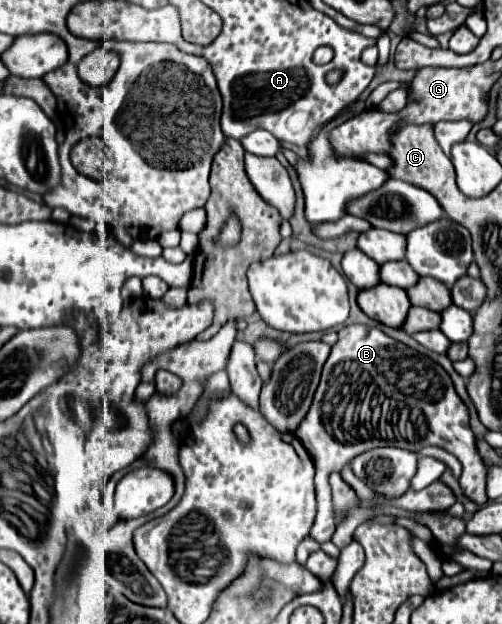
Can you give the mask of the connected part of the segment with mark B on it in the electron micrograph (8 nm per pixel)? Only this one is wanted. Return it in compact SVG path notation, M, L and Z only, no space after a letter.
M350 324L338 332L338 342L332 346L330 358L324 364L320 386L314 394L312 406L306 418L300 422L298 430L294 432L298 440L302 440L306 452L310 454L316 466L316 498L318 498L318 514L316 522L310 530L310 538L318 544L324 544L332 538L336 530L332 498L330 498L330 484L328 478L332 472L340 472L354 456L368 452L378 446L396 446L410 452L420 452L424 446L438 446L446 452L454 454L462 462L462 476L460 486L464 494L474 500L476 504L486 504L486 466L476 450L476 438L470 430L470 414L468 406L456 394L454 384L448 372L430 360L428 356L408 348L402 342L386 336L378 328L370 328L364 324Z

